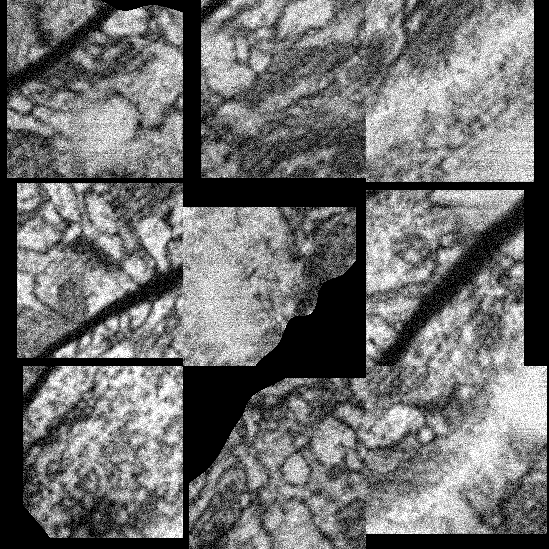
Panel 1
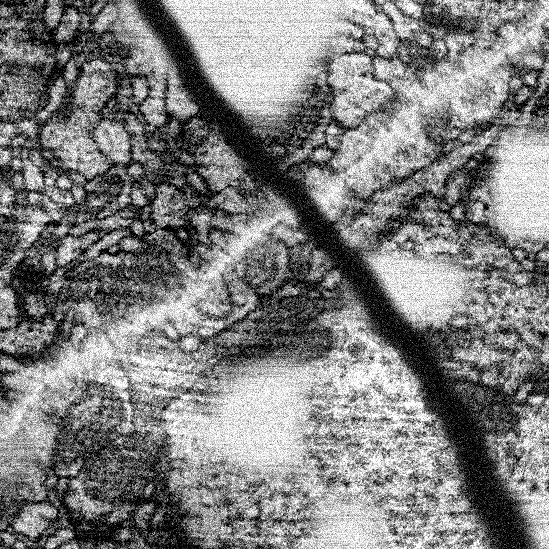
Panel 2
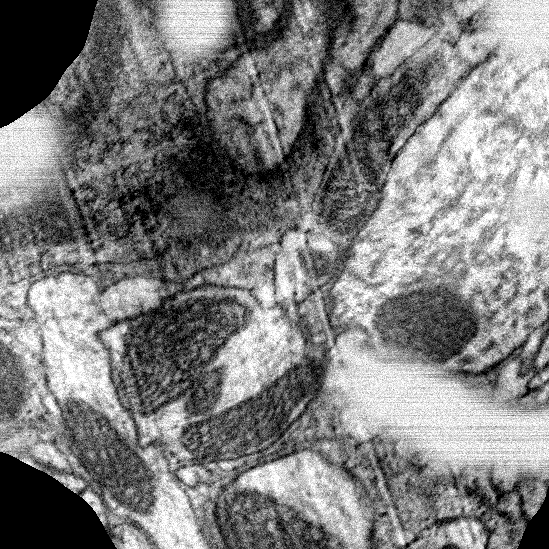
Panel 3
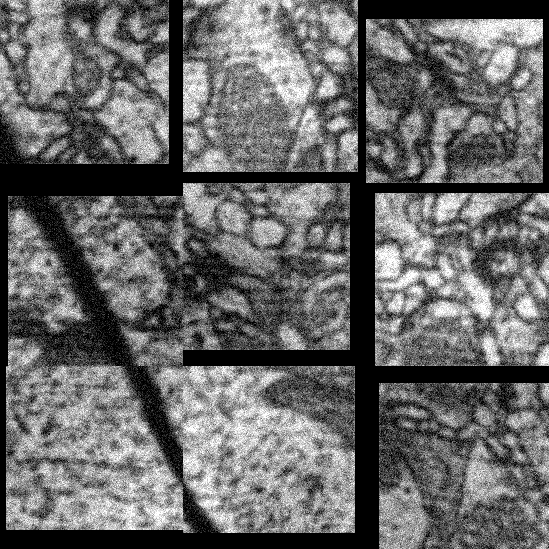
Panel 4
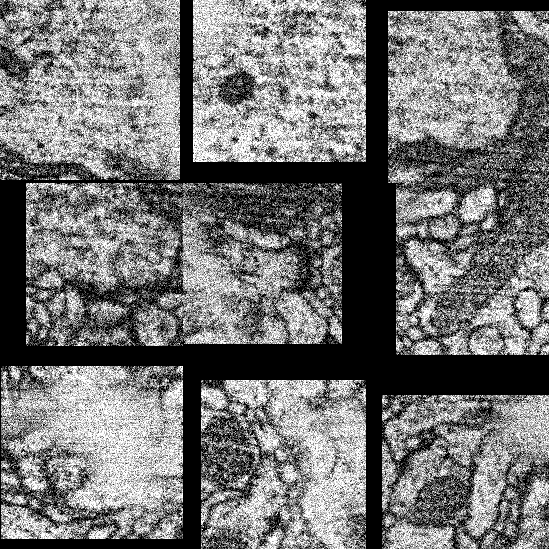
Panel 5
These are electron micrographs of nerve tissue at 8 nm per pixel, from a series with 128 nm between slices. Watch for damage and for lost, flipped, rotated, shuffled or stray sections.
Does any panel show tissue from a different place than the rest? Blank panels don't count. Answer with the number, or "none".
3

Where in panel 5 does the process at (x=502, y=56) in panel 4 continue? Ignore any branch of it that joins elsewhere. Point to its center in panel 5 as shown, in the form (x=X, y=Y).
(x=493, y=461)

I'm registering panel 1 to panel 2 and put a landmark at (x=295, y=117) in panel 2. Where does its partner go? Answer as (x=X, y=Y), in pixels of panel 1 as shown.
(x=356, y=535)

